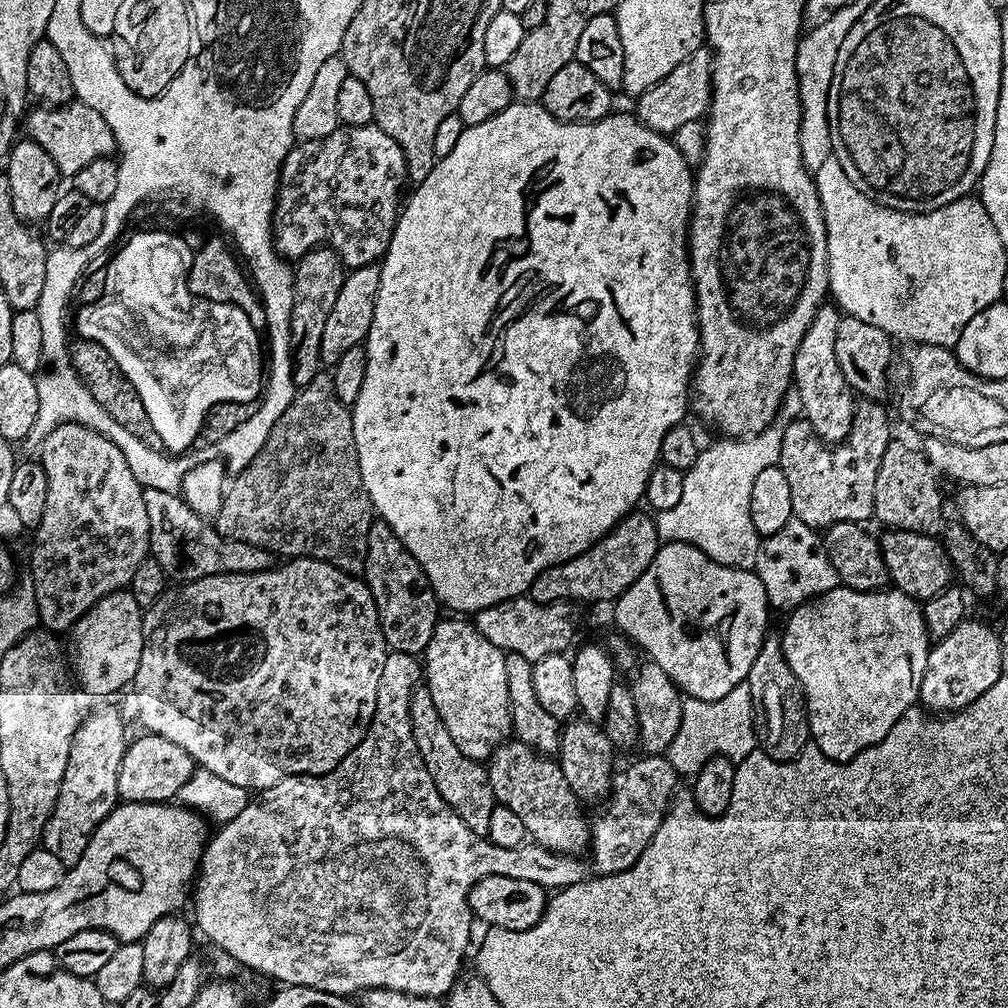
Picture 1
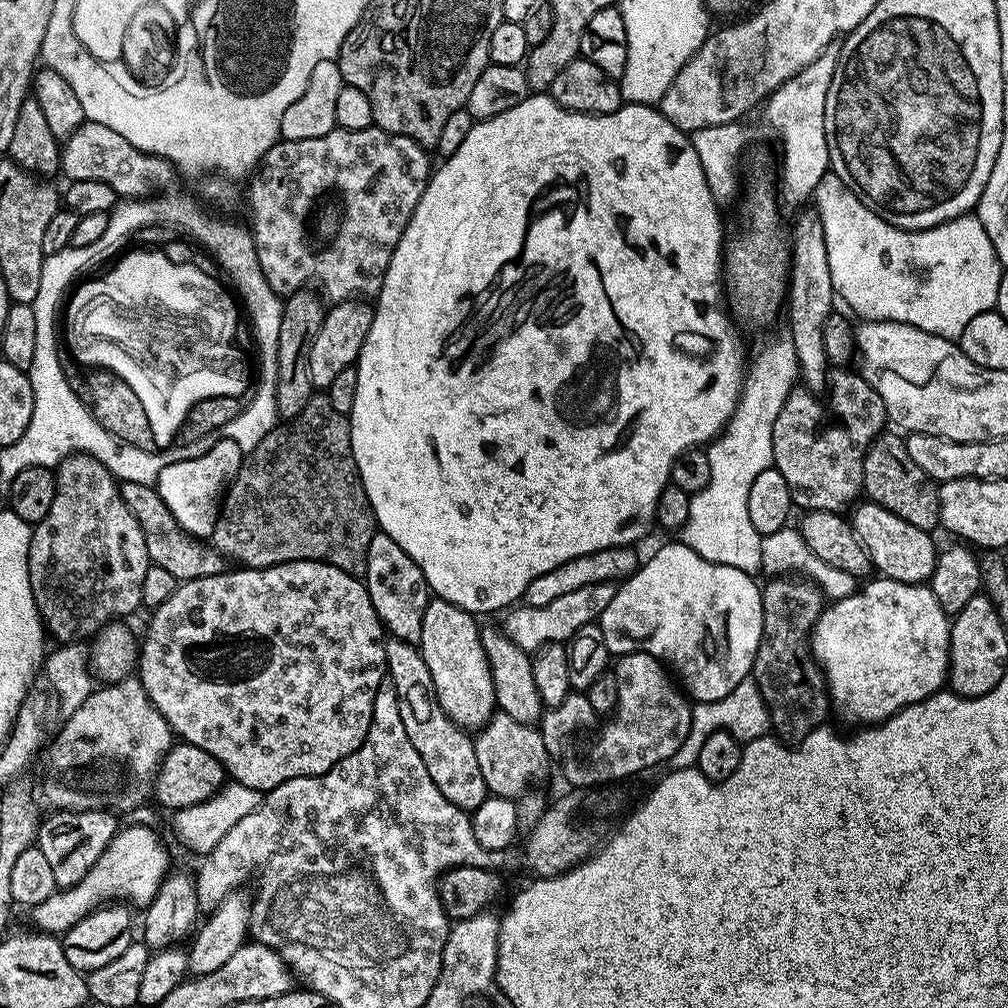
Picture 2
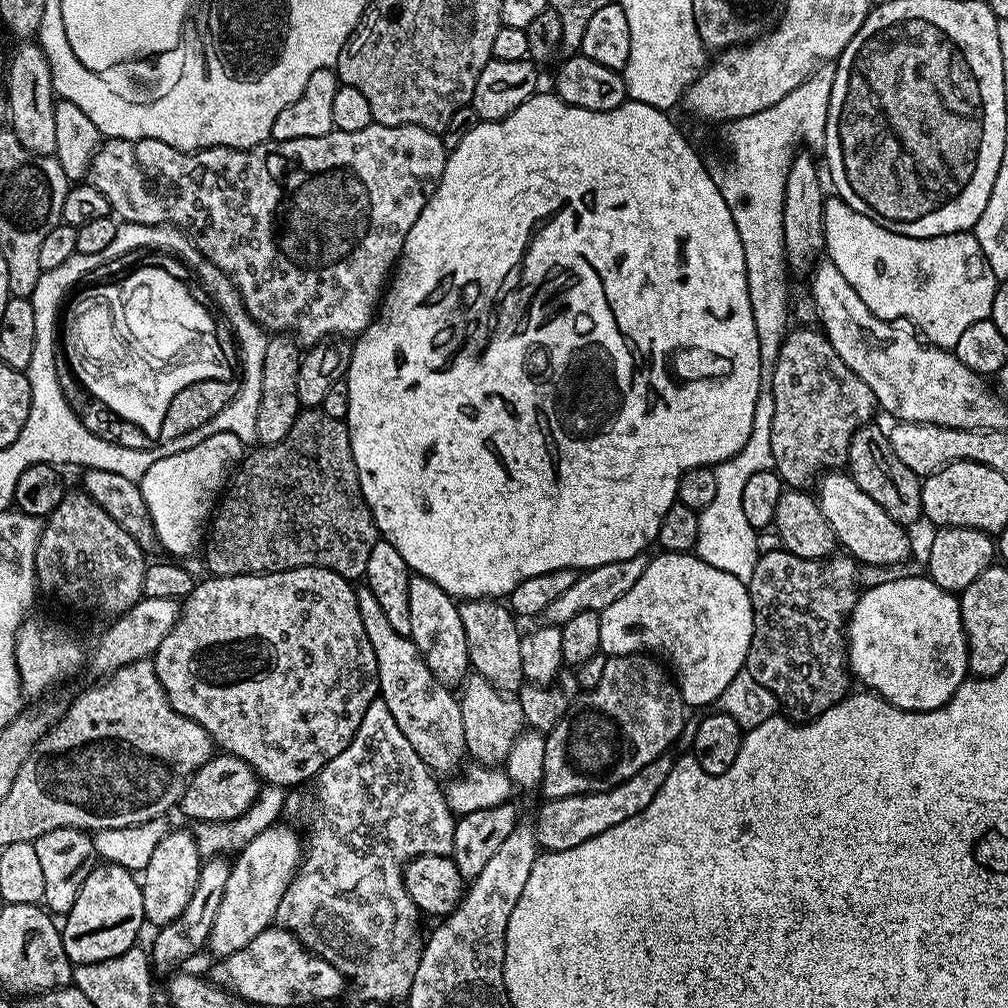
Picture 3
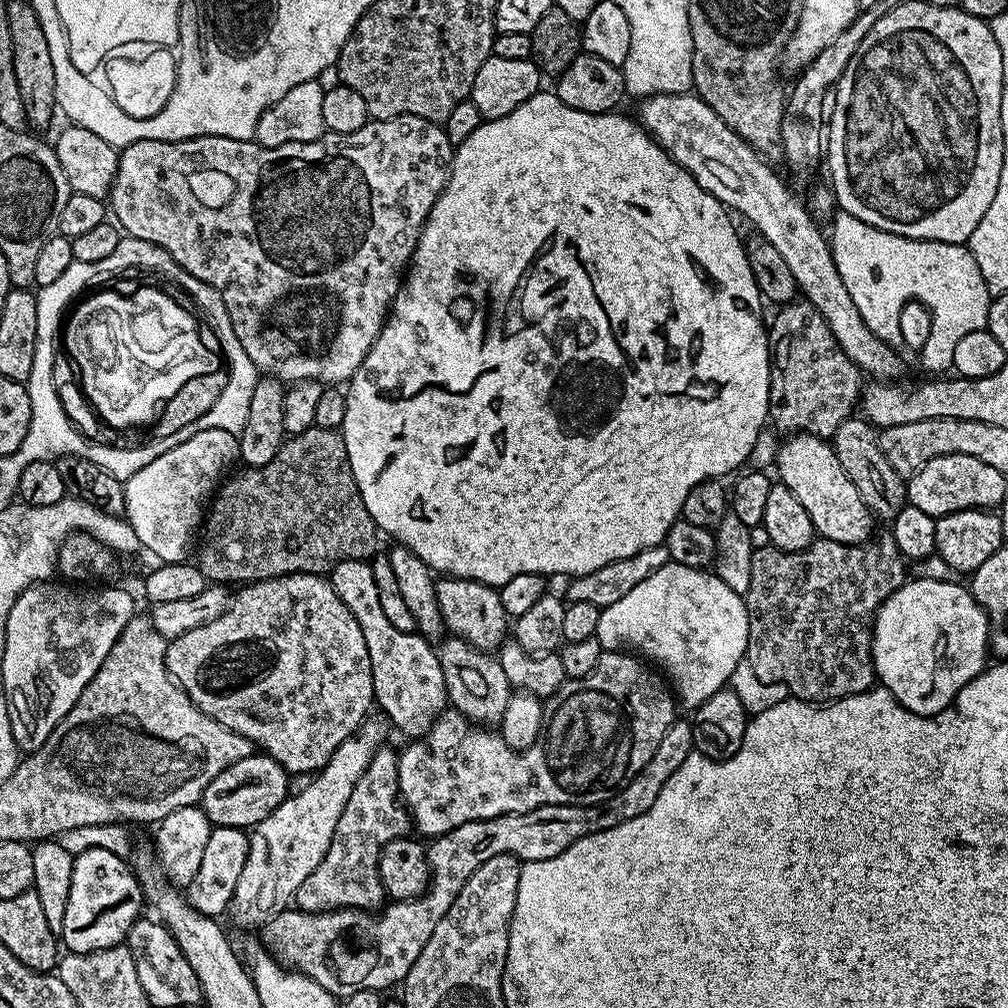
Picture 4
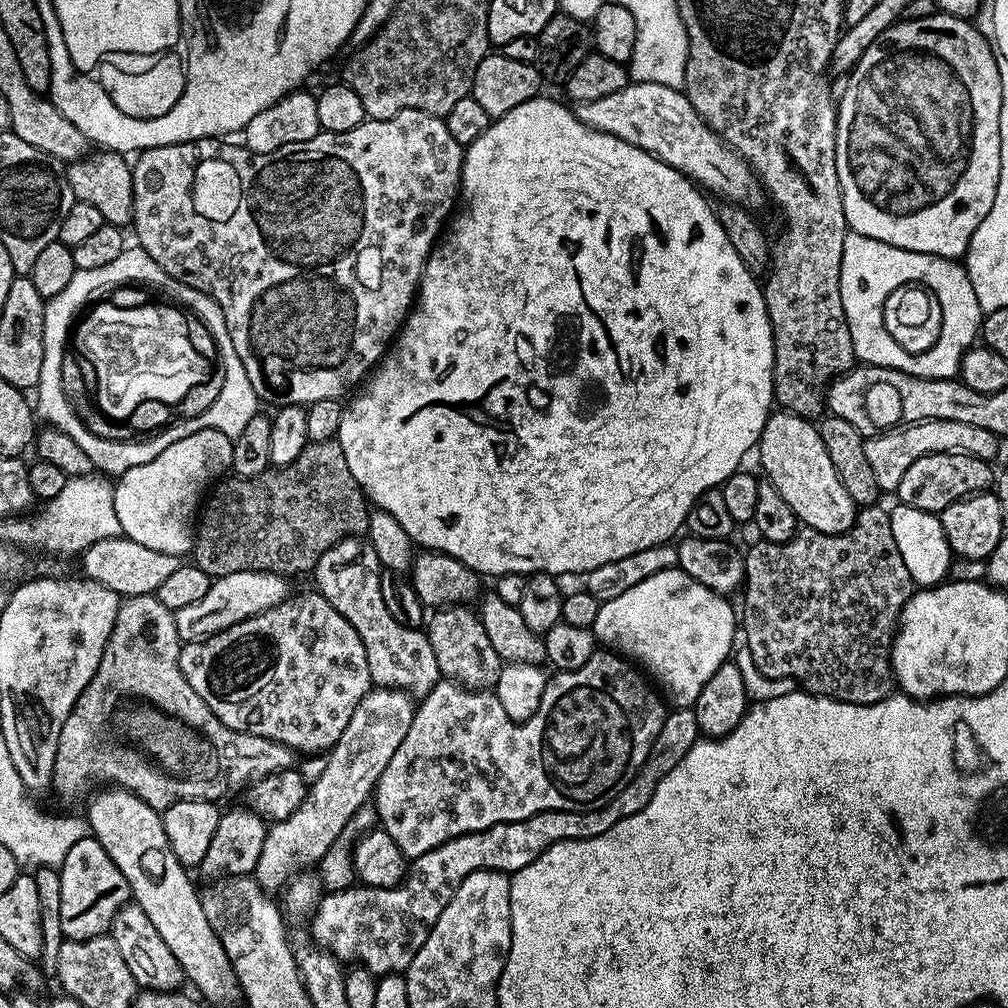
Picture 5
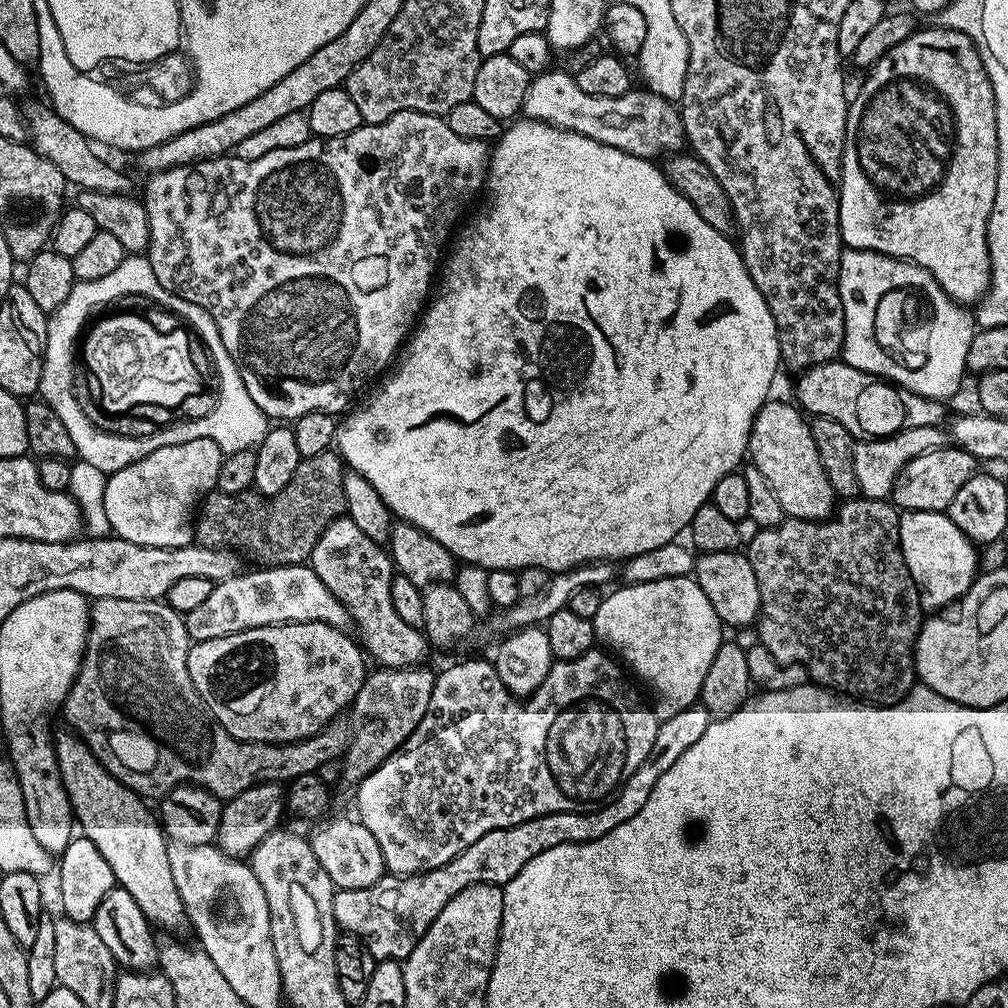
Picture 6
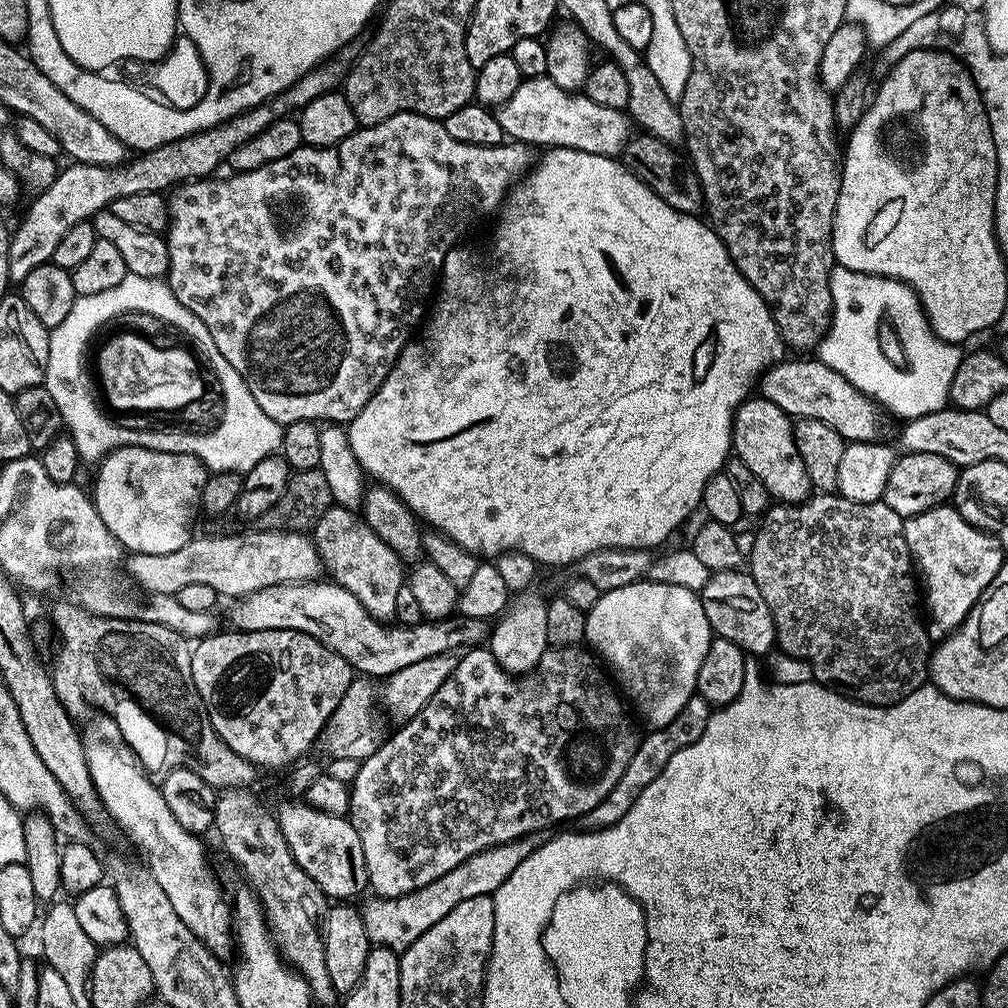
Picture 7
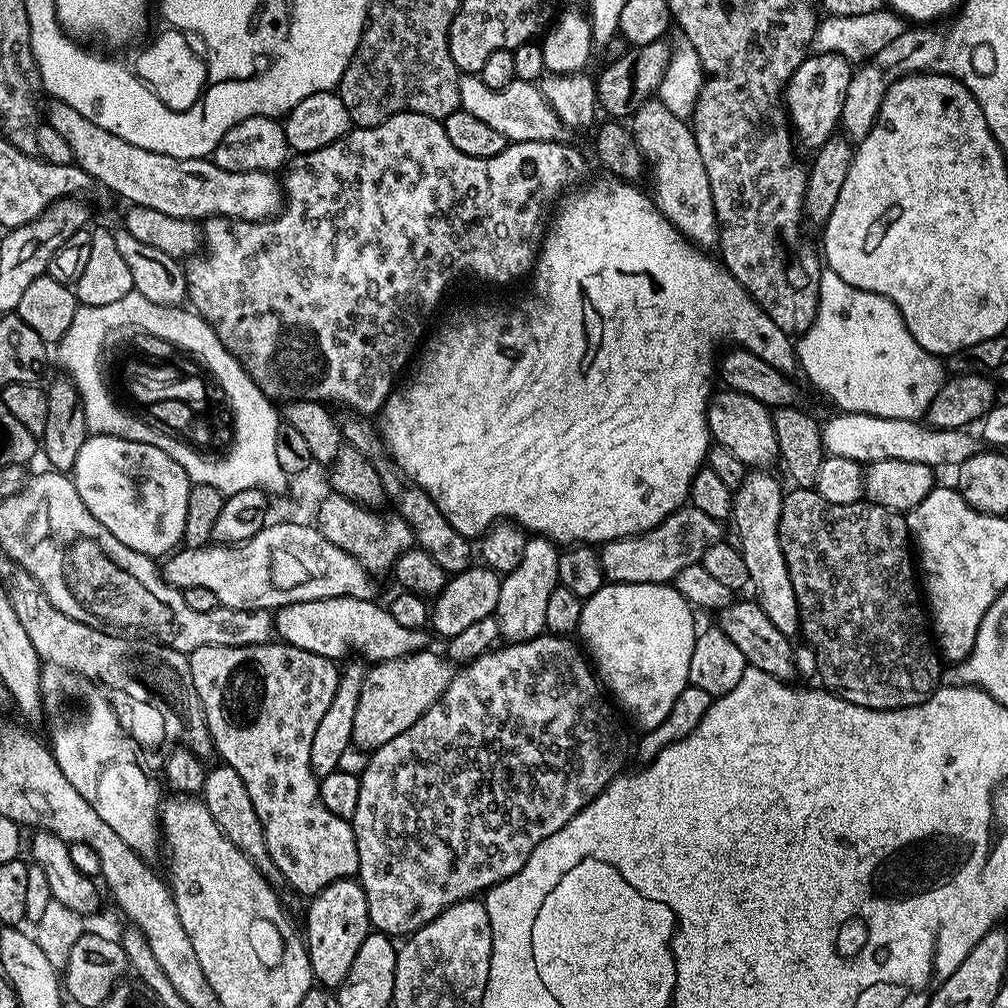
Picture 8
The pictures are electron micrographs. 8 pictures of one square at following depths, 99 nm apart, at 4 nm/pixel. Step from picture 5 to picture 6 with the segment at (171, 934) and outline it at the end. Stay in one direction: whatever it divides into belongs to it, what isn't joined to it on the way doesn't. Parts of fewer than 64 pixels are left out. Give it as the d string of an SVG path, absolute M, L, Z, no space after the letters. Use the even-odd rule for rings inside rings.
M57 731L54 741L60 778L69 795L79 831L98 846L98 854L102 854L102 858L110 862L110 870L114 870L117 885L127 890L134 902L138 902L149 924L157 929L185 927L182 894L178 894L174 873L170 871L170 842L159 819L148 813L144 805L147 803L137 793L116 779L97 760L95 752L79 735L68 732Z

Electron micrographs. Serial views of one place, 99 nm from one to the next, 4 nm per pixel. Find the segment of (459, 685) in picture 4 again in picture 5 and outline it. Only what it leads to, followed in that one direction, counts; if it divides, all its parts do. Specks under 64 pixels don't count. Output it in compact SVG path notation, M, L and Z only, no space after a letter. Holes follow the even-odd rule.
M445 606L433 611L426 624L426 635L430 646L434 646L434 658L438 658L441 677L454 680L463 688L495 689L502 661L498 650L490 646L490 638L486 638L479 615L471 607Z

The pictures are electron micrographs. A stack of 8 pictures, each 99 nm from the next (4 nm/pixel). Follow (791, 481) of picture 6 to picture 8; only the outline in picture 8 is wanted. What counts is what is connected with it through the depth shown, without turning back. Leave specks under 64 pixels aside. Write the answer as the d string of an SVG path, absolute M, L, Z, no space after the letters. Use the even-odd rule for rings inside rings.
M731 390L717 391L708 401L708 430L715 443L726 446L726 450L730 450L730 454L734 454L734 458L738 458L745 466L760 470L765 466L772 466L768 464L773 463L775 465L777 463L780 451L774 434L772 412L767 404L758 402L746 394L738 394Z

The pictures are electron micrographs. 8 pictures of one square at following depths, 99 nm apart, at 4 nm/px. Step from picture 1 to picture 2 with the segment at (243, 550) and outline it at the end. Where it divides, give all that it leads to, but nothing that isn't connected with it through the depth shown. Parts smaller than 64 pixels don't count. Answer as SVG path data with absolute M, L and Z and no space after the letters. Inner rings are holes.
M125 480L120 484L120 493L134 518L138 518L138 526L142 526L151 563L162 566L162 570L170 570L170 574L174 574L178 582L217 576L219 572L225 571L224 557L212 547L211 543L201 542L197 537L183 532L174 514L166 510L166 502L162 502L153 485L138 485L136 482Z

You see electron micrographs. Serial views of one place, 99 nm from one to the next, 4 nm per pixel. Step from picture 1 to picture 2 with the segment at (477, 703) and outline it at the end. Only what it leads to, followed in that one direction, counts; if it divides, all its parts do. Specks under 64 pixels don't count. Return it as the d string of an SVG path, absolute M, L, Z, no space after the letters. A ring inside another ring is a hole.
M429 599L422 614L422 634L418 645L434 682L436 700L447 716L465 730L483 728L497 711L490 666L480 642L481 625L476 624L476 620L473 613L454 606L448 600Z

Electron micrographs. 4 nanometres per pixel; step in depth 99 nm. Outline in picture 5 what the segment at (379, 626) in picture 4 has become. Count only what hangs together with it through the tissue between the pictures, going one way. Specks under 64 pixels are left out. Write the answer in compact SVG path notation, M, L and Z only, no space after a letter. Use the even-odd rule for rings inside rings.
M347 536L342 542L330 546L330 550L326 550L326 554L322 554L322 558L318 558L314 569L315 576L315 591L324 596L326 602L330 602L330 606L334 606L334 610L338 610L338 614L342 614L342 618L346 618L346 622L350 622L350 626L354 626L354 630L358 630L358 638L362 638L362 646L366 646L366 666L370 666L370 678L375 687L396 688L399 692L406 692L413 698L423 698L426 694L430 694L430 690L434 690L434 686L439 684L442 679L440 667L438 666L438 658L434 658L434 646L430 646L427 635L420 628L407 628L406 626L402 626L402 622L394 622L394 614L390 614L390 610L386 610L386 598L382 598L382 569L380 559L378 558L378 554L374 554L374 546L368 543L367 539Z

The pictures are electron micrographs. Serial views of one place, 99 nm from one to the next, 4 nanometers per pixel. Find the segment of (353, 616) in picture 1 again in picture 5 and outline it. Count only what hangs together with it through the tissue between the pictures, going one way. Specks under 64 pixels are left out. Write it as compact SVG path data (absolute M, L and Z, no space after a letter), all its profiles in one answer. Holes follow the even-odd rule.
M309 590L305 596L295 596L285 600L283 604L246 618L204 640L187 641L180 649L180 669L186 682L190 682L190 686L194 686L198 698L202 698L202 702L206 702L206 706L210 706L212 713L227 728L232 728L236 732L249 732L255 736L270 738L293 750L301 748L304 754L317 754L331 750L338 742L338 738L342 738L342 730L346 730L358 702L362 702L362 698L373 687L373 683L370 678L370 666L366 666L366 646L362 646L362 638L358 638L358 630L354 630L354 626L350 626L350 622L346 622L346 618L342 618L342 614L338 614L338 610L334 610L334 606L330 606L330 602L326 602L326 598L319 592Z

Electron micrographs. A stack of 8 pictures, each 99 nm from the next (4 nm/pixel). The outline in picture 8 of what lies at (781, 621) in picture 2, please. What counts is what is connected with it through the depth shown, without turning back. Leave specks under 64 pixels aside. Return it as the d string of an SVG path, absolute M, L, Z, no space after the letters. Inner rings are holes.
M793 487L791 490L785 491L784 494L782 514L778 522L778 538L782 546L782 554L786 558L790 582L794 586L794 594L798 598L800 632L802 636L805 636L806 639L804 640L807 646L812 648L813 654L816 656L816 671L818 679L821 680L819 683L827 691L833 692L835 696L841 696L851 704L866 706L883 712L887 708L909 708L915 704L921 704L927 696L936 691L941 683L940 664L942 665L942 657L934 643L934 636L930 631L930 620L926 615L925 605L922 603L922 592L918 587L918 572L914 567L914 552L910 547L908 521L905 513L895 512L886 506L867 502L854 504L826 502L826 498L822 498L811 488Z

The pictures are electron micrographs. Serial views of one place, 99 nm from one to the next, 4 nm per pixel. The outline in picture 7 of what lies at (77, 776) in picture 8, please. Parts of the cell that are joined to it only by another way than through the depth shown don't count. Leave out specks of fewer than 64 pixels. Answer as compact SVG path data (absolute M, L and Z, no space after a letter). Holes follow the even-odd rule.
M97 715L93 724L82 728L84 741L84 761L88 764L88 773L100 796L100 802L105 813L112 815L112 820L125 832L126 835L136 838L136 848L141 852L143 863L152 872L153 878L162 886L166 898L174 905L178 918L190 926L190 930L203 940L204 945L213 953L221 954L234 944L234 912L224 900L220 900L220 888L208 877L208 860L204 857L204 848L197 835L178 826L178 818L170 814L170 806L166 806L166 798L161 794L159 787L147 780L145 769L138 763L133 751L122 739L119 724L109 716Z

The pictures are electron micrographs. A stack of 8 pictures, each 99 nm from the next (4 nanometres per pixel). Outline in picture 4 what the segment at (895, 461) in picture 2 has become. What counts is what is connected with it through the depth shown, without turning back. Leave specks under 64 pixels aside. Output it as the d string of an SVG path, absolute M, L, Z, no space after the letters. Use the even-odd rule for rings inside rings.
M863 418L844 420L842 426L838 426L838 430L830 438L830 443L838 454L842 470L846 470L858 494L862 494L864 504L870 509L873 517L880 519L881 516L885 522L895 520L906 506L906 480L896 473L890 462L886 462L886 454L882 454L878 443L877 429Z

